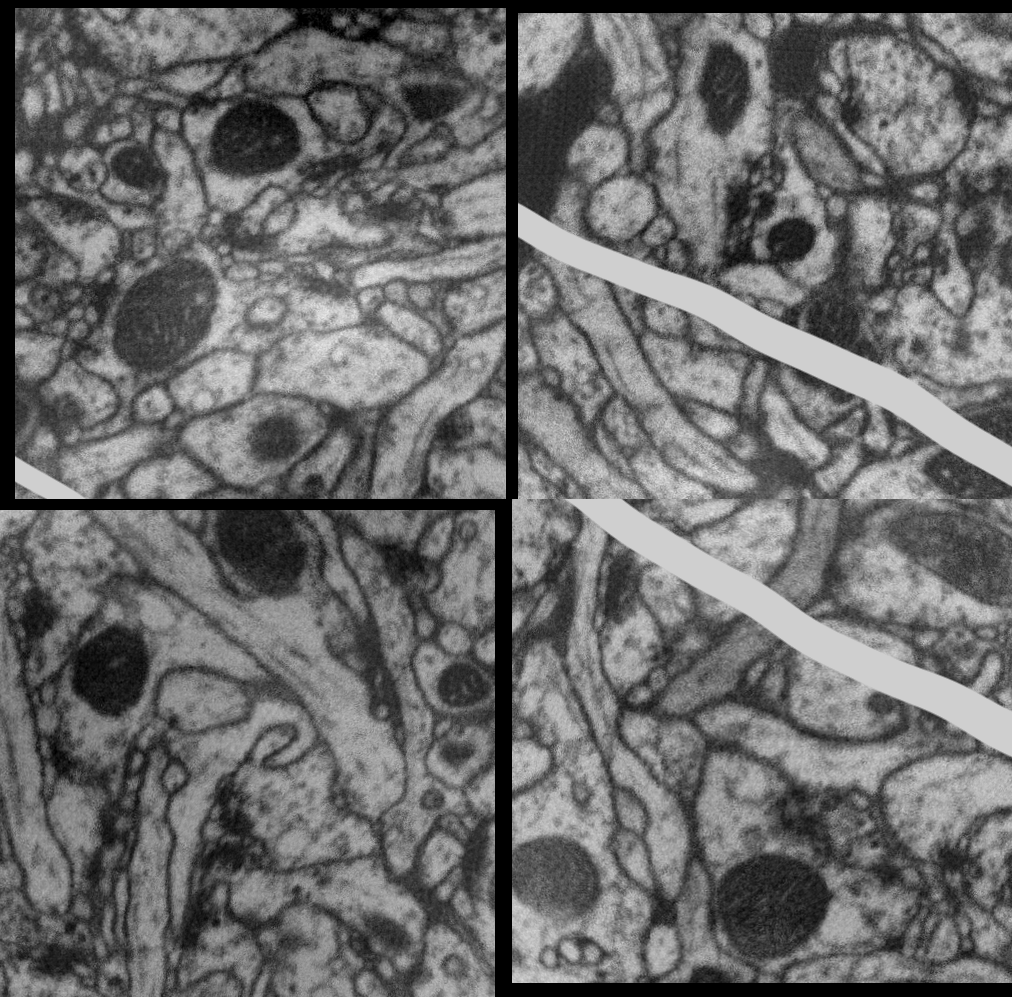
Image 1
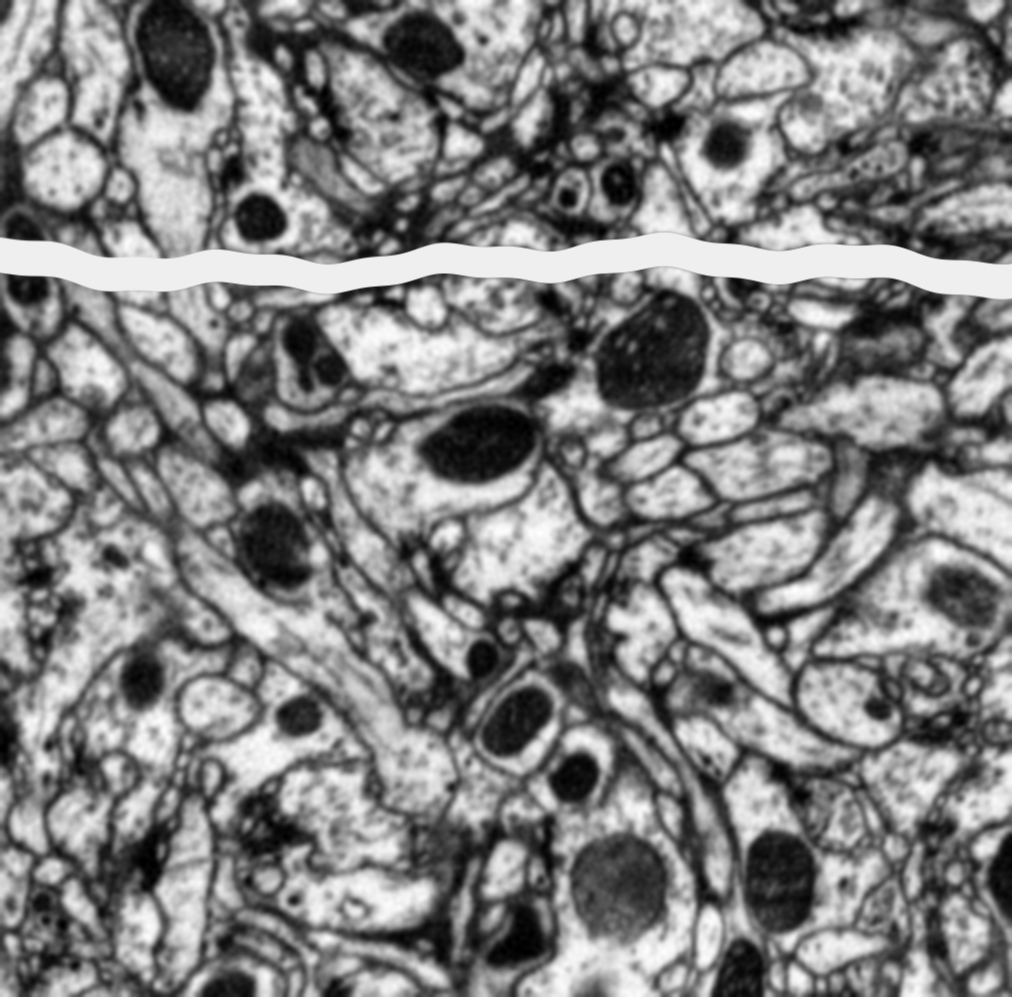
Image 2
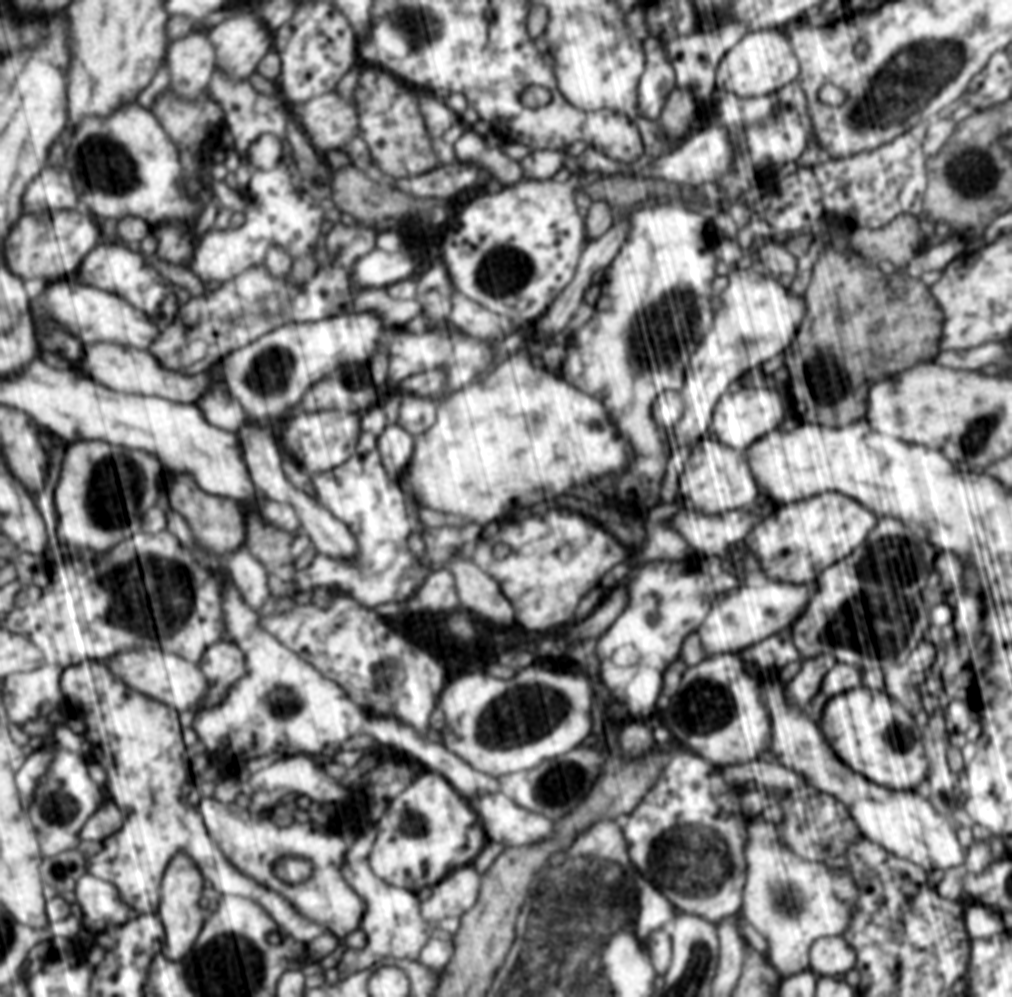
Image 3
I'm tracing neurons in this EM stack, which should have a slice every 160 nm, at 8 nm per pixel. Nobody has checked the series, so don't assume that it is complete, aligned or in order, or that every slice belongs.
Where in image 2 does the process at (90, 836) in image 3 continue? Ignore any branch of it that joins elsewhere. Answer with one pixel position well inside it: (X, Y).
(50, 871)

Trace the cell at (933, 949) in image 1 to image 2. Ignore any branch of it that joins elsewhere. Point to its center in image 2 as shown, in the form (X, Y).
(911, 880)

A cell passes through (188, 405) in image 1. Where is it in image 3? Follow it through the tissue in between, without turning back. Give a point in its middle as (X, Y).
(741, 417)

